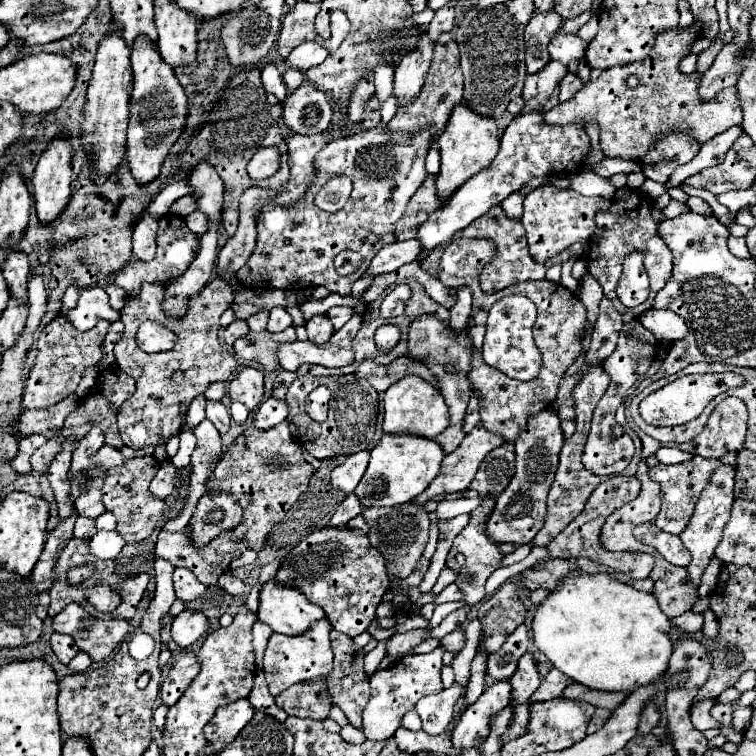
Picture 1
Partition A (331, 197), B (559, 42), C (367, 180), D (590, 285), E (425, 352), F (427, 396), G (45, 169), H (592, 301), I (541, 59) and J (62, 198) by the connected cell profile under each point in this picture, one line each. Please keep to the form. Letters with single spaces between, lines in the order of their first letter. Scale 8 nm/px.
A
B
C
D H
E
F
G J
I

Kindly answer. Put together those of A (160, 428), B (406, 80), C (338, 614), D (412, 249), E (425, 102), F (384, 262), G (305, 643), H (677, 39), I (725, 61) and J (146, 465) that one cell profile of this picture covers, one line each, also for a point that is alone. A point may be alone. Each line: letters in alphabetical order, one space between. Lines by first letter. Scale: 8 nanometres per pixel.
A
B
C
D F
E
G
H
I
J

